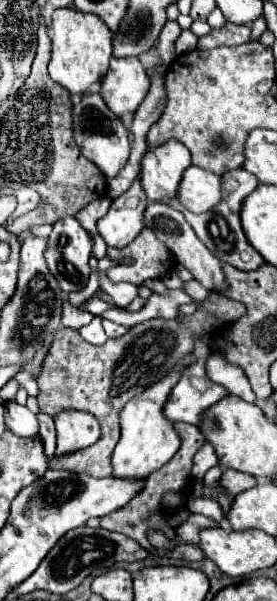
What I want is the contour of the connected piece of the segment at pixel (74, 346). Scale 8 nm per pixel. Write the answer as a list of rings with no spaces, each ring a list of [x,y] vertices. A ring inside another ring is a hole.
[[[211,291],[201,307],[185,317],[189,319],[189,327],[179,325],[175,319],[151,319],[139,325],[133,325],[125,335],[117,339],[107,339],[103,345],[91,345],[81,339],[75,329],[61,327],[55,331],[45,361],[41,365],[41,373],[37,375],[39,385],[39,409],[47,415],[55,415],[63,409],[81,409],[93,413],[101,423],[101,439],[87,449],[77,453],[69,453],[65,457],[53,455],[49,459],[53,469],[67,469],[71,473],[91,475],[91,477],[109,477],[111,475],[111,453],[119,441],[119,411],[123,405],[145,391],[145,387],[167,377],[185,355],[193,349],[193,337],[203,337],[209,327],[217,327],[223,323],[237,321],[247,309],[239,301],[233,301],[217,291]],[[207,319],[207,329],[205,329]]]

